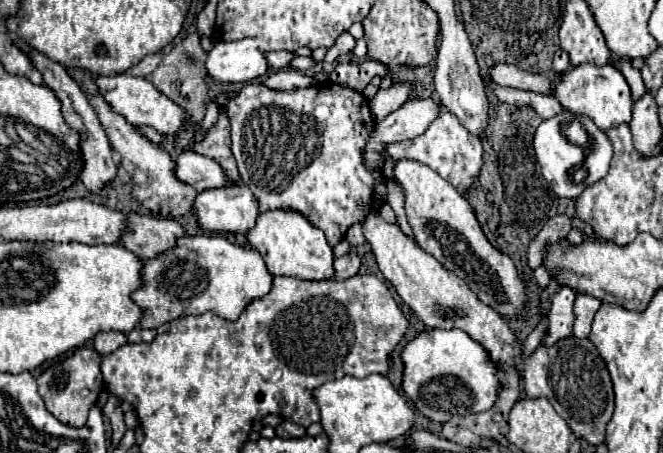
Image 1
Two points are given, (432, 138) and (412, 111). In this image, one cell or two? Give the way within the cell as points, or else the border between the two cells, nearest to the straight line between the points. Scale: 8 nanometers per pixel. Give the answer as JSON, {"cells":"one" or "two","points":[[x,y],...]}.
{"cells":"two","points":[[384,158],[383,151],[386,146],[389,146],[391,143],[416,138],[416,136],[423,134],[428,129],[428,126],[439,116],[442,108]]}

